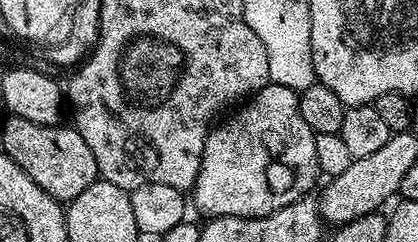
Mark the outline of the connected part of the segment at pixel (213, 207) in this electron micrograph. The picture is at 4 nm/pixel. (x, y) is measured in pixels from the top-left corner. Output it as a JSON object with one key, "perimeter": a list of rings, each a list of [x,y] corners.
{"perimeter":[[[269,83],[251,94],[236,111],[233,117],[225,116],[209,132],[202,151],[202,167],[190,190],[190,197],[196,200],[196,205],[205,213],[205,218],[265,217],[311,194],[312,184],[318,178],[320,168],[318,155],[314,155],[316,134],[312,132],[306,119],[302,119],[299,92]]]}

